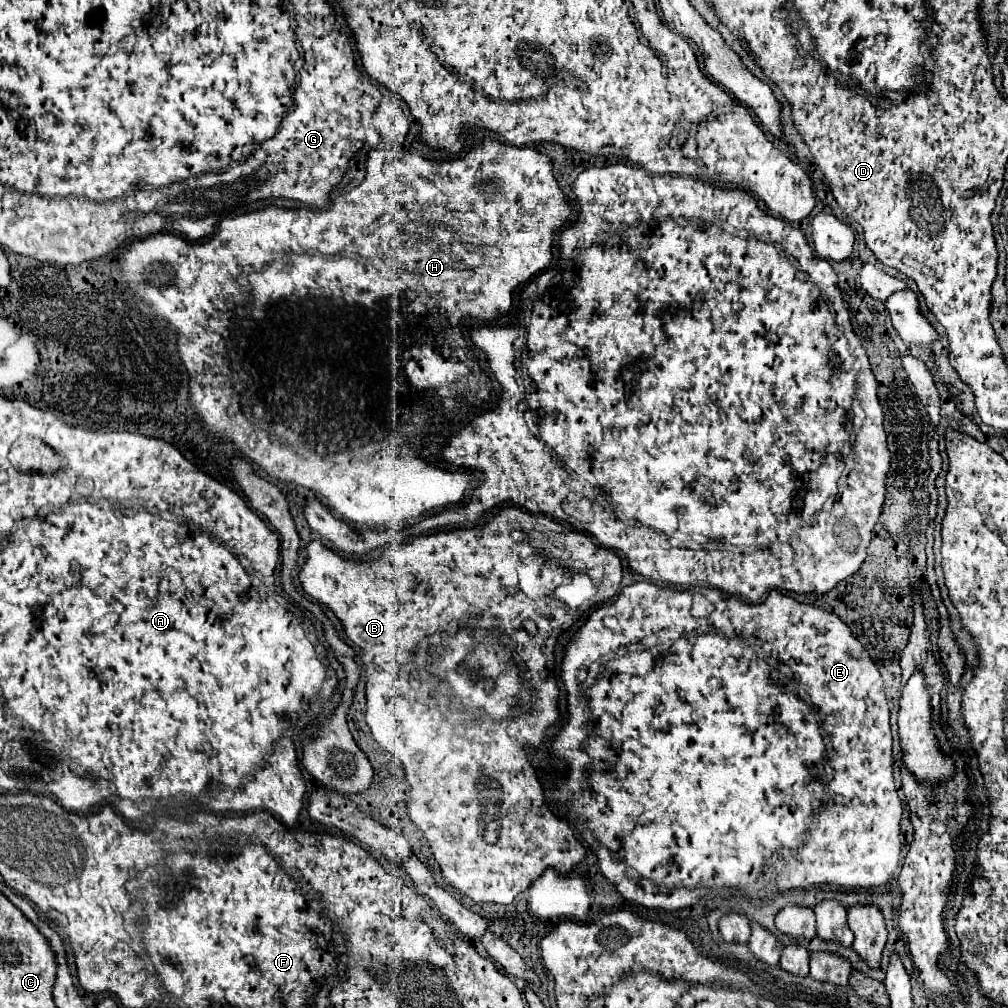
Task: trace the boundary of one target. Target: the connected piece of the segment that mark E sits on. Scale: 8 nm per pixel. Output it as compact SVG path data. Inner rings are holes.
M642 581L642 583L634 583L634 585L628 585L628 587L624 587L624 589L622 589L622 593L620 593L620 595L618 595L618 599L616 599L616 601L614 601L614 603L612 603L612 605L604 605L604 607L600 607L600 609L596 609L596 611L594 611L594 613L592 613L592 615L590 615L590 617L588 617L588 621L586 621L586 625L584 625L584 627L582 627L582 629L578 629L578 633L576 633L576 635L574 635L574 637L572 637L572 641L570 641L570 645L568 645L568 647L566 647L566 651L564 651L564 661L562 661L562 677L564 677L564 683L566 683L566 687L568 687L568 703L570 703L570 707L568 707L568 711L570 711L570 717L568 717L568 723L566 723L566 725L564 725L564 727L562 727L562 731L560 731L560 733L558 733L558 735L556 735L556 739L554 739L554 743L552 743L552 753L554 753L554 755L556 755L556 759L554 759L554 761L552 761L552 765L554 765L554 767L556 767L556 765L558 765L558 761L560 761L560 763L564 763L564 765L566 765L566 767L568 767L568 775L566 775L566 777L564 777L564 779L552 779L552 783L554 783L554 789L552 789L552 799L554 799L554 801L556 801L556 803L558 803L558 801L560 801L560 803L562 803L562 805L566 805L566 803L568 803L568 801L570 801L570 799L572 799L572 797L574 797L574 795L576 795L576 797L574 797L574 801L572 801L572 807L574 807L574 809L576 809L576 813L578 813L578 819L582 819L582 821L586 821L586 823L588 823L588 829L590 829L590 831L592 831L592 833L594 833L594 835L596 835L596 839L598 839L598 841L600 841L600 843L602 843L602 845L606 845L606 847L608 847L608 849L609 849L609 851L606 851L606 849L602 849L602 851L600 851L600 847L602 847L602 845L598 845L598 843L592 843L592 837L588 837L588 841L590 841L590 847L592 847L592 849L596 849L596 853L600 853L600 855L597 855L597 857L598 857L598 861L600 861L600 862L598 862L598 865L599 865L599 870L600 870L600 872L601 872L601 873L602 873L602 875L604 875L604 877L606 877L606 878L607 878L607 879L608 879L608 880L609 880L609 881L610 881L610 882L612 882L612 883L614 883L614 884L615 884L615 885L617 885L617 886L616 886L616 888L617 888L617 890L618 890L618 892L619 892L619 893L620 893L620 894L621 894L621 895L622 895L622 896L623 896L623 898L624 898L624 899L625 899L625 900L627 900L627 901L633 901L633 902L636 902L636 903L642 903L642 905L646 905L646 907L662 907L662 909L668 909L668 911L674 911L674 909L680 909L680 907L688 907L688 905L692 905L692 903L696 903L696 901L698 901L698 899L700 899L700 898L701 898L701 897L703 897L703 896L704 896L704 895L705 895L705 894L706 894L706 889L705 889L705 888L703 888L703 887L700 887L700 886L696 886L696 885L704 885L704 887L714 887L714 885L726 885L726 887L738 887L738 889L740 889L740 896L741 896L741 897L748 897L748 898L754 898L754 899L764 899L764 898L760 898L760 897L765 897L765 896L769 896L769 892L767 892L767 890L768 890L768 889L767 889L767 887L772 887L772 891L774 891L774 893L775 893L775 892L776 892L776 891L788 891L788 890L792 890L792 889L802 889L802 888L810 888L810 885L812 885L812 887L818 887L818 885L822 885L822 883L832 883L832 885L836 885L836 887L840 887L840 889L846 889L846 891L848 891L848 889L858 889L858 887L864 887L864 889L868 889L868 887L878 887L878 885L882 885L882 883L886 883L886 881L888 881L888 879L890 879L890 877L892 877L892 873L894 873L894 871L896 871L896 867L898 867L898 861L900 861L900 837L898 837L898 833L900 833L900 817L902 817L902 811L904 811L904 809L902 809L902 801L900 801L900 797L898 797L898 791L896 791L896 787L894 787L894 775L892 775L892 773L894 773L894 767L892 767L892 765L894 765L894 761L892 761L892 743L893 743L893 735L892 735L892 732L891 732L891 725L890 725L890 708L889 708L889 706L888 706L888 703L886 703L886 695L884 695L884 689L882 689L882 677L880 677L880 673L878 673L878 667L876 667L876 665L874 665L874 661L872 661L872 659L870 659L870 655L868 655L868 651L866 651L866 649L864 649L864 645L862 645L862 643L860 643L860 641L858 641L858 639L856 639L856 637L854 637L854 635L852 635L852 631L850 631L850 629L848 629L848 625L846 625L846 623L844 623L844 621L842 621L842 619L840 619L840 617L836 617L836 615L834 615L834 613L828 613L828 611L824 611L824 609L818 609L818 607L812 607L812 605L804 605L804 603L798 603L798 601L794 601L794 599L792 599L792 597L788 597L788 595L782 595L782 593L778 593L778 591L770 591L770 593L768 593L768 597L766 597L766 601L762 601L762 603L744 603L744 601L740 601L740 599L736 599L736 597L733 597L733 596L726 596L726 599L722 599L722 598L723 598L723 594L722 594L722 593L721 593L721 592L720 592L720 591L718 591L718 590L715 590L715 589L709 589L709 588L707 588L707 587L694 587L694 588L693 588L693 589L691 589L691 590L688 590L688 591L684 591L684 593L680 593L680 591L670 591L670 589L666 589L666 587L658 587L658 585L654 585L654 583L648 583L648 581ZM695 593L701 593L701 594L703 594L703 595L705 595L705 596L707 596L707 598L710 598L710 600L712 600L712 602L714 602L714 603L716 603L716 602L717 602L717 601L718 601L718 600L719 600L719 599L720 599L720 603L722 603L722 615L726 615L726 617L728 617L728 621L730 621L730 623L732 623L732 627L734 627L734 631L738 631L738 635L740 635L740 638L741 638L741 639L742 639L742 640L743 640L743 641L740 641L740 639L736 639L736 641L728 641L728 639L726 639L726 637L724 637L724 635L722 635L722 633L706 633L706 635L700 635L700 637L692 637L692 639L678 639L678 641L666 641L666 643L658 643L658 645L656 645L656 647L652 647L652 649L646 649L646 651L642 651L642 653L626 653L626 655L622 655L622 657L616 657L616 659L614 659L614 661L612 661L612 663L610 663L610 665L608 665L608 667L606 667L606 671L604 671L604 673L602 673L602 675L600 675L600 677L598 677L598 683L596 683L596 685L594 685L594 687L590 687L590 689L588 689L588 691L586 691L586 697L588 697L588 693L600 693L600 695L598 695L598 697L594 697L594 695L590 695L590 697L588 697L588 701L590 701L590 713L592 713L592 737L590 737L590 739L588 739L588 743L586 743L586 751L588 751L588 753L590 753L590 757L592 757L592 763L590 763L590 759L588 759L588 753L586 753L586 751L584 751L584 747L582 747L582 745L584 745L584 741L586 741L586 737L588 737L588 735L590 735L590 731L588 731L588 725L590 725L590 719L588 719L588 709L586 709L586 707L588 707L588 703L586 703L586 701L582 701L582 699L580 699L580 685L582 685L582 683L584 683L584 681L586 681L586 675L588 675L588 667L590 667L590 663L594 663L594 661L598 661L598 659L600 659L600 657L602 657L602 655L606 655L606 653L610 653L610 651L614 651L614 649L618 649L618 647L622 647L622 645L632 645L632 643L638 643L638 641L642 641L642 639L644 639L644 637L646 637L646 635L648 635L648 633L654 633L654 631L662 631L662 629L676 629L676 611L682 611L682 607L684 607L684 609L686 609L686 607L690 607L690 605L692 605L692 602L693 602L693 595L694 595L694 594L695 594ZM746 644L747 644L747 645L748 645L748 646L754 646L754 645L760 645L760 647L762 647L762 651L764 651L764 653L770 653L770 655L772 655L772 657L776 657L776 659L780 659L780 661L782 661L782 663L786 663L786 665L790 665L790 669L792 669L792 671L794 671L794 675L796 675L796 677L798 677L798 679L800 679L800 683L801 683L801 694L798 694L798 695L796 695L796 687L792 687L792 685L790 685L790 683L776 683L776 681L774 681L774 679L772 679L772 667L770 667L770 665L768 665L768 663L766 663L766 661L764 661L764 659L760 659L760 657L758 657L758 653L756 653L756 651L754 651L754 647L746 647ZM812 707L813 707L813 708L815 708L815 709L816 709L816 711L817 711L817 714L818 714L818 716L819 716L819 717L820 717L820 718L822 718L822 719L820 719L820 720L822 720L822 721L820 721L820 723L818 723L818 719L816 719L816 715L812 715ZM588 765L590 765L590 781L588 781L588 787L586 787L586 789L582 789L582 787L584 787L584 785L586 785L586 779L588 779L588 775L586 775L586 771L588 771L588 769L586 769L586 767L588 767Z

